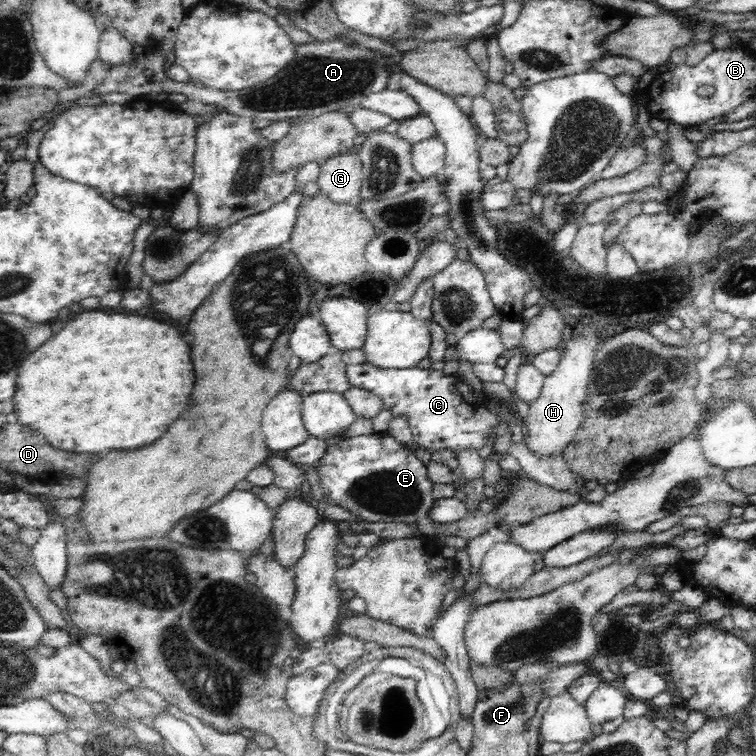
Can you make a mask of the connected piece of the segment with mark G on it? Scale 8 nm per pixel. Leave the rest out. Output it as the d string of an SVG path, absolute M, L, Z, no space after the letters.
M350 150L327 158L320 168L317 183L320 192L324 193L324 196L327 196L328 199L336 201L336 203L348 203L351 198L358 196L363 183L363 170L362 161L360 161L356 150Z

